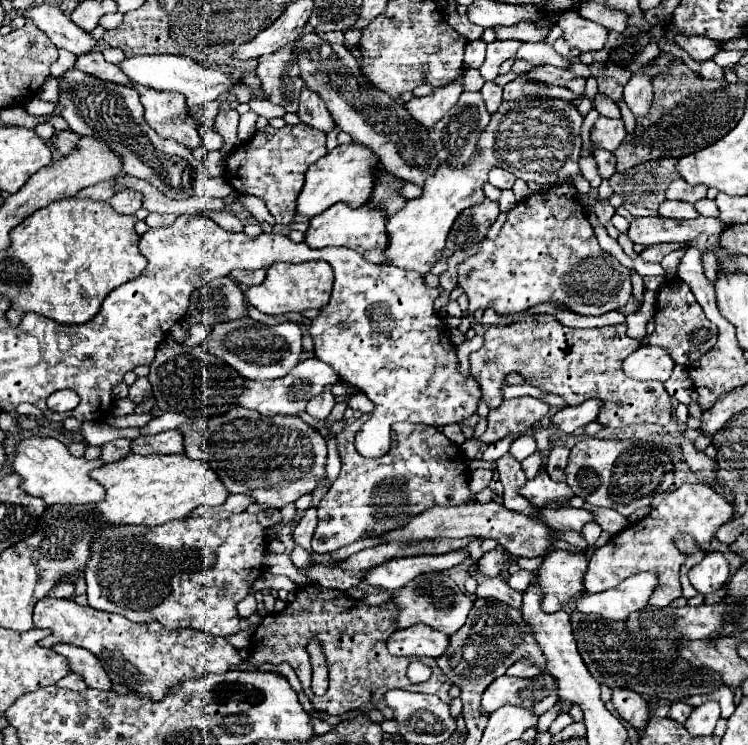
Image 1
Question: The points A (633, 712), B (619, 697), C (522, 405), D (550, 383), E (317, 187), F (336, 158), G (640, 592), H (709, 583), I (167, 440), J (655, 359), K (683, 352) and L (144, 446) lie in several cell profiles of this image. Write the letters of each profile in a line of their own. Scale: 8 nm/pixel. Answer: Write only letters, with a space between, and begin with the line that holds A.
A B
C
D
E F
G
H
I L
J
K

